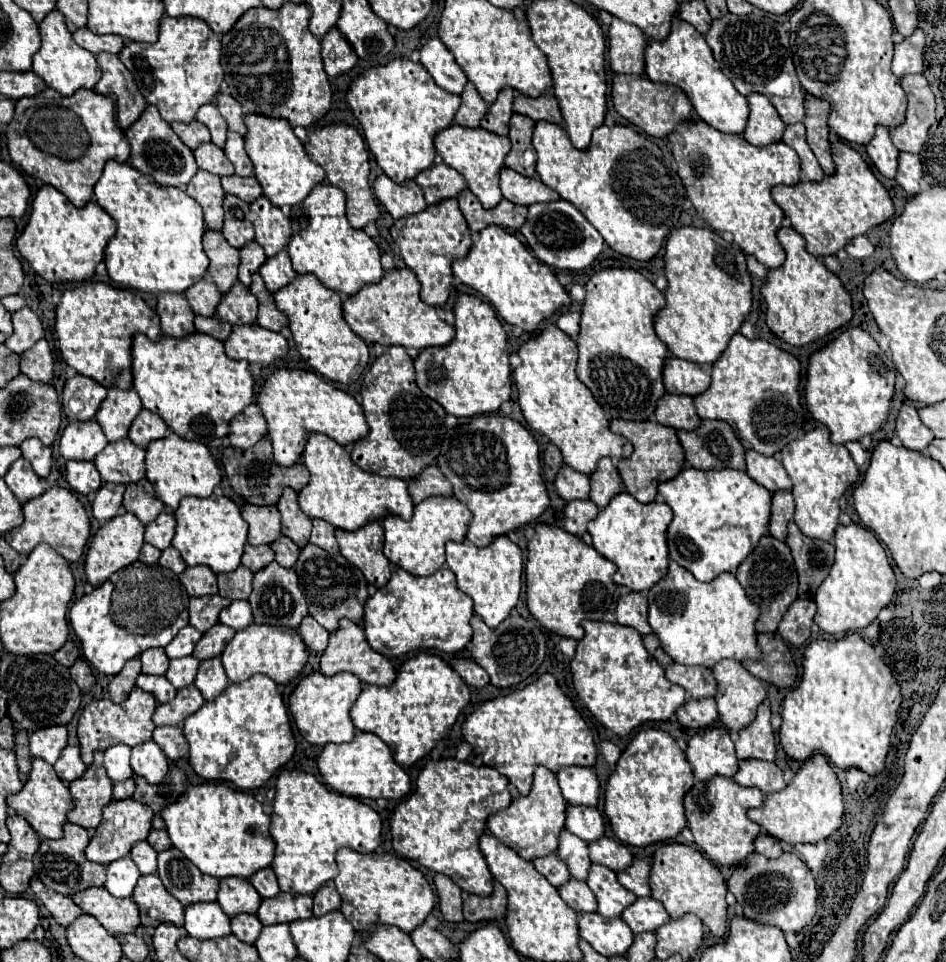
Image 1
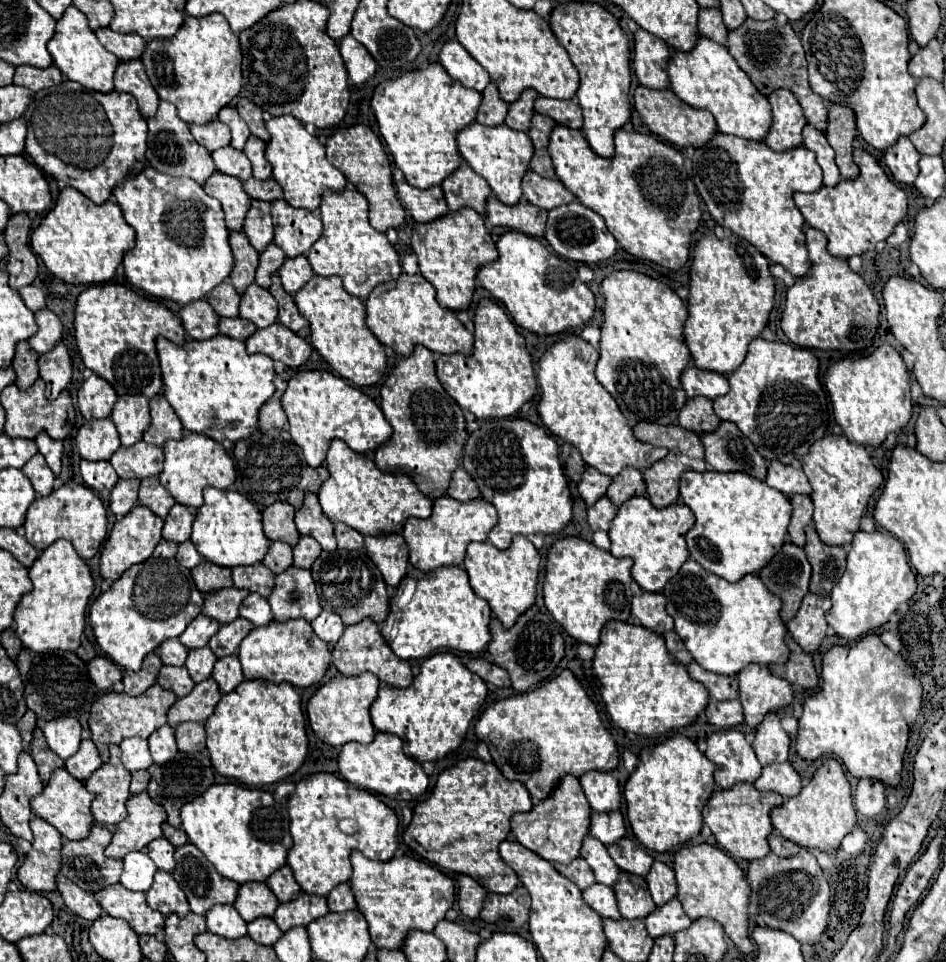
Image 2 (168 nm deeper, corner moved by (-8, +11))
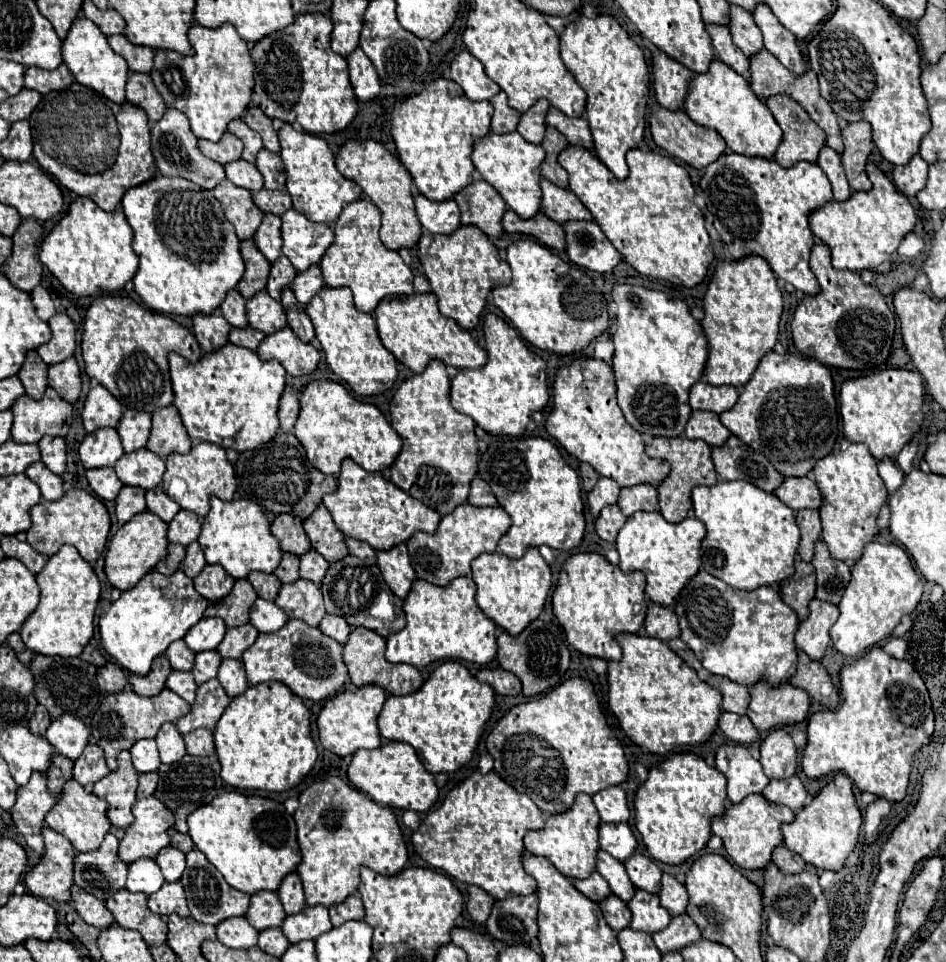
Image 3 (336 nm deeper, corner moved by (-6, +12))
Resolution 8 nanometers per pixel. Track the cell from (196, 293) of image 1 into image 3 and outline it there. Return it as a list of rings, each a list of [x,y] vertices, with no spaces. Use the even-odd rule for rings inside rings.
[[[231,289],[227,297],[223,299],[219,307],[221,315],[233,325],[233,327],[247,327],[247,317],[245,317],[245,299],[239,295],[237,289]]]

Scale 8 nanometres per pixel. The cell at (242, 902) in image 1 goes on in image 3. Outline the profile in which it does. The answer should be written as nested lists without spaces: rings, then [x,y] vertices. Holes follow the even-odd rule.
[[[257,891],[251,895],[251,903],[245,919],[257,929],[263,931],[267,927],[279,927],[285,919],[283,905],[279,903],[277,893],[273,891]]]

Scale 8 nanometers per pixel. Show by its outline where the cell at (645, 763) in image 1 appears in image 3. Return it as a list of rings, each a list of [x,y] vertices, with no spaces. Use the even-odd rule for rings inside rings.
[[[671,753],[669,759],[659,761],[649,769],[649,777],[637,789],[633,803],[635,803],[635,827],[641,833],[641,839],[653,859],[669,865],[679,865],[705,847],[705,843],[711,837],[711,827],[709,827],[711,817],[721,815],[725,811],[725,801],[727,801],[725,783],[727,783],[725,775],[715,767],[707,765],[705,759],[701,759],[695,753]]]

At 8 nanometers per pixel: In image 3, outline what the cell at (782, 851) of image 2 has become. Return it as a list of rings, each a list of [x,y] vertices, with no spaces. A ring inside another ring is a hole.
[[[783,845],[773,849],[773,863],[775,863],[779,869],[783,869],[785,873],[803,871],[803,867],[805,867],[805,861],[803,861],[799,855],[795,855],[793,851],[789,851],[787,847],[783,847]]]

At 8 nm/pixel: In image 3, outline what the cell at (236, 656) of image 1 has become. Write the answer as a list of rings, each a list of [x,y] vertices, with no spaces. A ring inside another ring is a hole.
[[[289,619],[275,633],[259,633],[255,643],[243,651],[243,663],[251,685],[281,681],[295,695],[311,701],[323,701],[335,695],[347,681],[347,669],[341,657],[341,643],[327,639],[319,629],[299,619]]]

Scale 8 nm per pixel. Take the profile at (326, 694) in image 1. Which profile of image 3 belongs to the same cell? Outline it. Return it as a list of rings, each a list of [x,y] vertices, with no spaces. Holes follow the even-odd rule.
[[[365,685],[355,691],[345,689],[339,691],[335,697],[329,697],[323,703],[317,717],[321,745],[339,757],[353,755],[357,749],[377,749],[381,745],[381,735],[375,719],[383,703],[385,703],[385,691],[379,685]]]

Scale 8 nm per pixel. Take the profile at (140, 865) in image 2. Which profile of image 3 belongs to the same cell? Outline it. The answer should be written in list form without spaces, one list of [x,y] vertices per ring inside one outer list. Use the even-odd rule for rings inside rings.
[[[139,859],[129,863],[127,873],[127,889],[129,891],[141,891],[145,895],[155,893],[165,883],[159,865],[153,859]]]

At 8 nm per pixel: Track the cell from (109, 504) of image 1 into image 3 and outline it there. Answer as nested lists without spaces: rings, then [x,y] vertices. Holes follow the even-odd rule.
[[[123,485],[117,499],[115,499],[115,513],[119,523],[127,523],[133,515],[145,511],[145,491],[139,487],[131,487],[131,485]]]

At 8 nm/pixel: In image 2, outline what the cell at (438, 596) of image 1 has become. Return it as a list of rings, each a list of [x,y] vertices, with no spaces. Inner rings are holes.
[[[461,566],[439,568],[417,581],[407,576],[397,596],[396,607],[388,614],[381,634],[401,660],[423,660],[439,648],[481,654],[491,640],[491,608],[485,600],[475,596],[469,586],[469,576]]]

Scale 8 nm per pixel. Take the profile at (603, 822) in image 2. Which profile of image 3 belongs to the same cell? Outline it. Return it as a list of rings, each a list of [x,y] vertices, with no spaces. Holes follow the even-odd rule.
[[[601,823],[599,843],[603,851],[611,853],[619,861],[627,859],[627,855],[631,855],[631,851],[635,851],[637,847],[637,839],[627,823]]]

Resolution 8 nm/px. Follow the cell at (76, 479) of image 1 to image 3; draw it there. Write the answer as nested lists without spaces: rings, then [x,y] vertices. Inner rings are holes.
[[[99,467],[95,471],[87,469],[87,481],[89,487],[95,491],[95,495],[99,495],[101,499],[113,501],[119,493],[119,489],[123,487],[123,483],[119,481],[119,477],[115,475],[115,471],[111,467]]]

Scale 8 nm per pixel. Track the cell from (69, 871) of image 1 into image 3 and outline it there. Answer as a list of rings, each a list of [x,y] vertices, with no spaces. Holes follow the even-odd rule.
[[[107,833],[101,847],[75,855],[73,883],[97,899],[109,899],[115,891],[125,887],[127,865],[117,857],[117,837]]]

